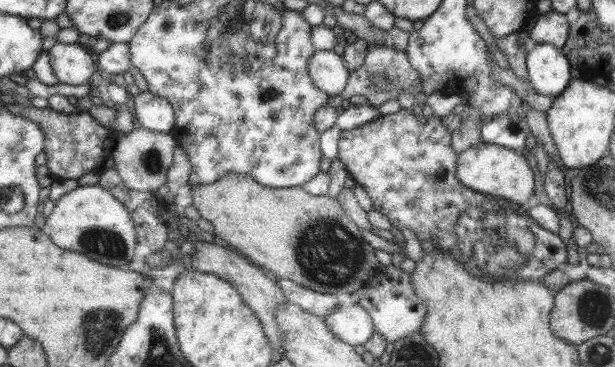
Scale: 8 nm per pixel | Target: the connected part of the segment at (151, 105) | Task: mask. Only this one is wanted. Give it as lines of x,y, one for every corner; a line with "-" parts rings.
148,91
133,97
131,110
143,129
156,133
169,133
174,126
172,107
164,98
155,96

